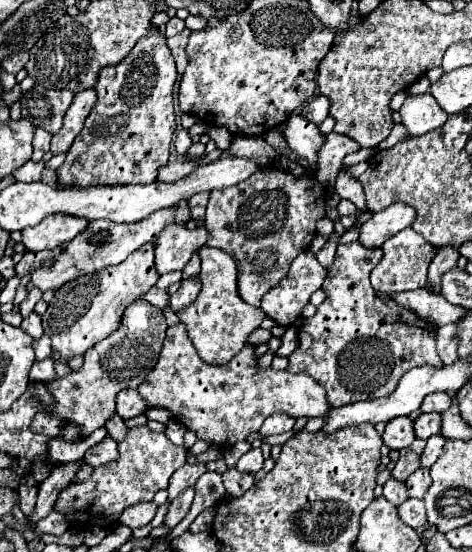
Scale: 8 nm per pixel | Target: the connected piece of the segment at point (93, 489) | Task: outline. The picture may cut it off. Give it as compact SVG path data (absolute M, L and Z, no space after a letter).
M147 426L131 428L119 442L119 460L115 460L115 464L103 464L103 468L93 468L93 474L87 480L75 480L63 488L57 496L55 510L65 516L71 528L113 528L119 524L119 516L127 506L151 502L159 490L165 490L171 474L185 462L187 450L169 442L163 432L153 432Z

